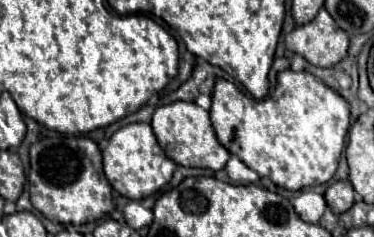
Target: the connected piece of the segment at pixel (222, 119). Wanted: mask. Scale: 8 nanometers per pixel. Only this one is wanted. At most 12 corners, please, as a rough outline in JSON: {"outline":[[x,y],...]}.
{"outline":[[284,70],[256,100],[218,78],[220,144],[286,190],[328,182],[350,104]]}

